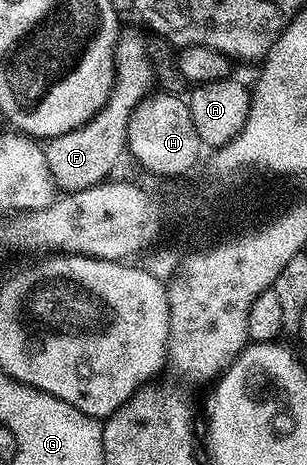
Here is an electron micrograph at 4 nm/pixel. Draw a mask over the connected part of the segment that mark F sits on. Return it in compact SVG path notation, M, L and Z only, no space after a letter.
M124 25L119 31L119 39L115 42L115 83L106 104L84 126L46 143L47 163L62 191L84 190L108 181L114 175L111 173L115 165L122 160L123 154L125 158L128 153L127 133L139 107L152 93L151 85L155 82L155 66L151 63L151 50L147 47L148 35L140 30Z

